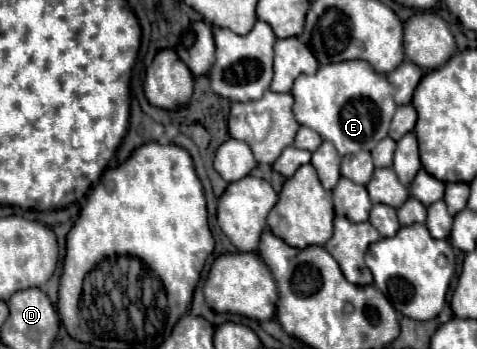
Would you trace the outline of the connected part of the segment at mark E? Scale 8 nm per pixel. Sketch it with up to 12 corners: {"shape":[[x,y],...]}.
{"shape":[[367,61],[293,85],[297,123],[341,155],[371,151],[397,109]]}

